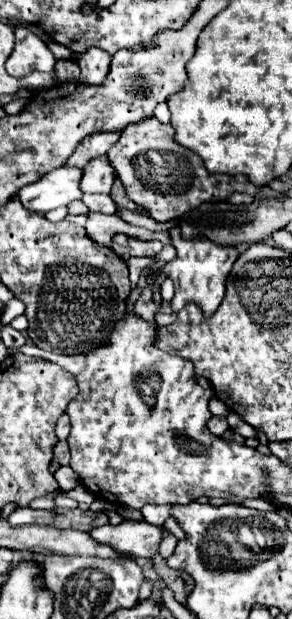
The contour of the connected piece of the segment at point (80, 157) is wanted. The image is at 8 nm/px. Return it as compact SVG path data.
M97 132L97 134L91 134L87 136L79 146L77 150L73 152L73 156L67 160L65 166L73 166L73 168L85 168L93 158L99 158L99 156L105 156L107 150L117 142L119 138L119 132Z

